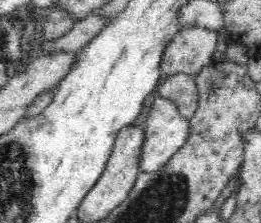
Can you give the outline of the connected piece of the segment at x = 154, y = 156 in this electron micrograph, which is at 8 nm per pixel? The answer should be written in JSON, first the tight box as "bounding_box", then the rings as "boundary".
{"bounding_box":[140,96,190,173],"boundary":[[[159,96],[154,99],[146,122],[140,169],[153,173],[181,149],[190,133],[190,120],[179,113],[170,99]]]}

